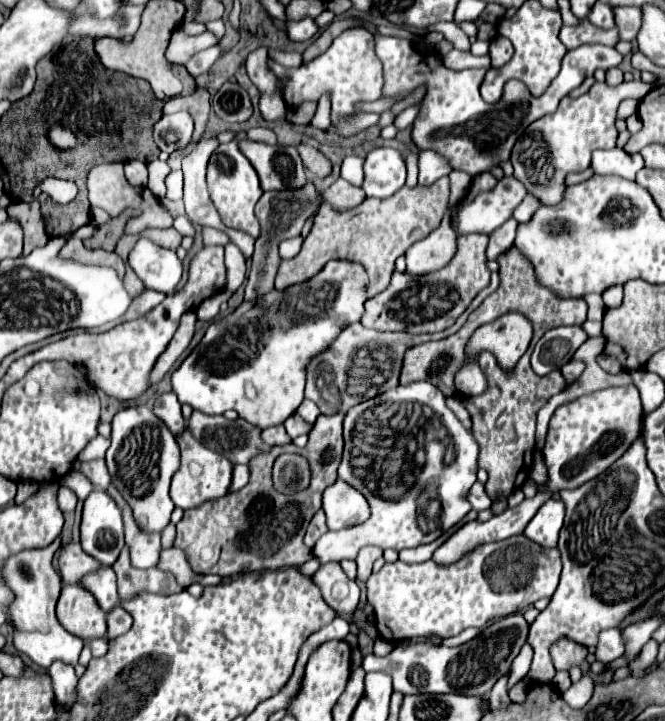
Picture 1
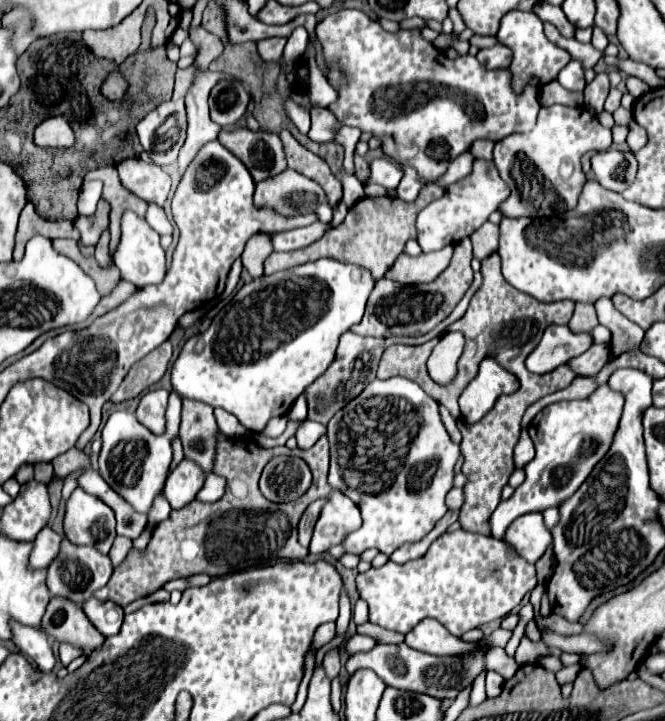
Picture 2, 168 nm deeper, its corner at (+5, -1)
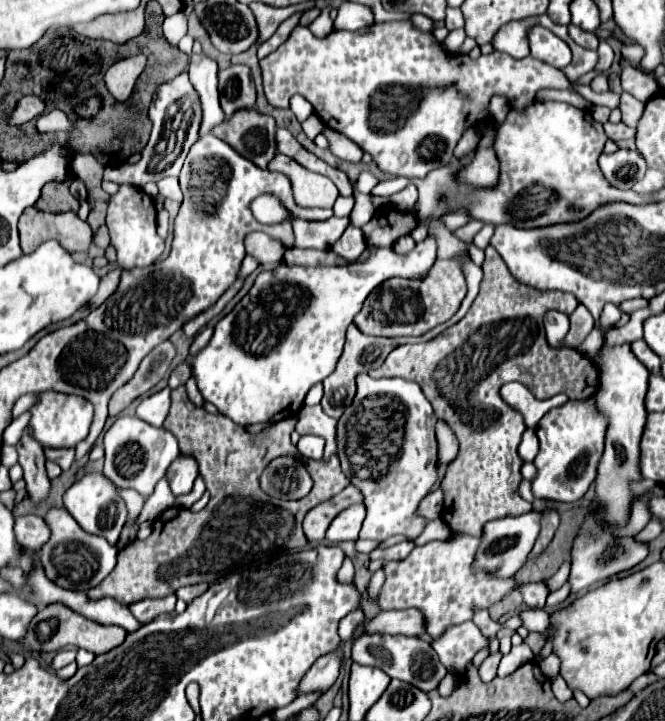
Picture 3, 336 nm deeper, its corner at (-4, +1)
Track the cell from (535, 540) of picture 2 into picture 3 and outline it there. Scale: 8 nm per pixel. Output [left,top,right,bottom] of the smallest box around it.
[476,510,542,576]

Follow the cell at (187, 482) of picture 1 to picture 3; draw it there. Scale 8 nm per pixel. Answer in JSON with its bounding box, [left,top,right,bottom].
[166,456,198,496]

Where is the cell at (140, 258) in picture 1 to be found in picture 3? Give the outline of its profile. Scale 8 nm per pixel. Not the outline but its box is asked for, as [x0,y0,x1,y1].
[106,184,166,270]

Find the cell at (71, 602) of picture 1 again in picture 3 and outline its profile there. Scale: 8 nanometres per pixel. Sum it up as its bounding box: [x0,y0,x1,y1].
[22,604,126,654]

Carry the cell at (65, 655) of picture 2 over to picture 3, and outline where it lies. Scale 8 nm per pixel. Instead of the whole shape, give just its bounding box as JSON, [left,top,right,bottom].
[52,650,76,670]

